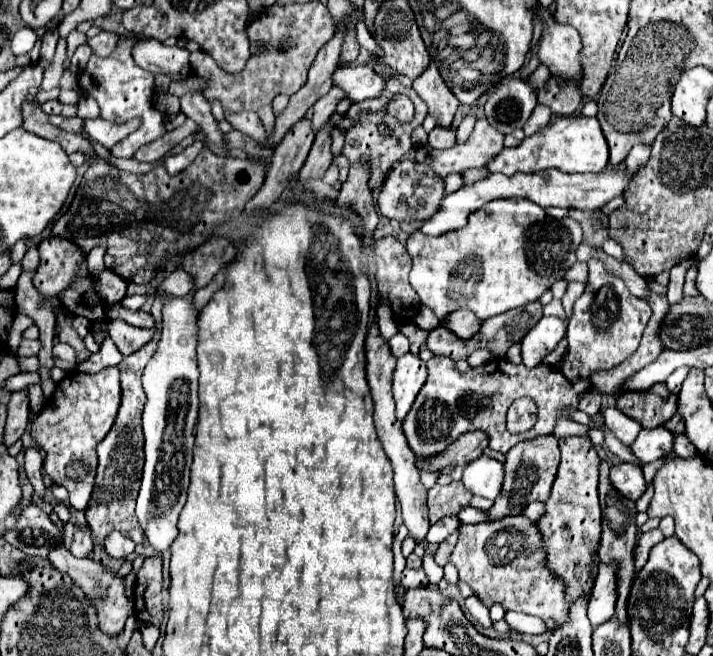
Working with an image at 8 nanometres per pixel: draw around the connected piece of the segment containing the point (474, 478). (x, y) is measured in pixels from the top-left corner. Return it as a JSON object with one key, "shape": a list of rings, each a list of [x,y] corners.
{"shape":[[[481,455],[471,465],[465,467],[461,481],[463,481],[465,489],[471,491],[473,495],[479,495],[485,499],[495,499],[503,485],[503,463],[487,457],[487,455]]]}

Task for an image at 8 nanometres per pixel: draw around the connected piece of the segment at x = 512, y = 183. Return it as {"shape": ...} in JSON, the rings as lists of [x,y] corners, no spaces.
{"shape":[[[623,165],[619,167],[609,167],[601,173],[577,173],[577,175],[567,175],[559,169],[547,169],[539,173],[515,173],[513,177],[503,177],[503,173],[491,173],[483,181],[477,181],[475,185],[463,185],[459,191],[447,195],[443,199],[443,207],[421,225],[421,233],[439,237],[449,231],[459,231],[467,225],[467,217],[477,211],[481,205],[493,201],[493,199],[503,199],[503,197],[523,197],[539,207],[565,207],[565,209],[583,209],[583,211],[599,211],[601,205],[611,201],[617,195],[623,195],[625,185],[633,177],[623,171]]]}

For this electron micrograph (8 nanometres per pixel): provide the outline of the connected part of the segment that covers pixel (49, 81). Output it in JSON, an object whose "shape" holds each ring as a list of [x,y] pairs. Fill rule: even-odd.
{"shape":[[[60,38],[57,43],[56,52],[51,65],[44,71],[43,81],[41,84],[41,88],[43,90],[52,90],[59,86],[60,79],[64,72],[63,64],[67,59],[66,49],[66,39]]]}

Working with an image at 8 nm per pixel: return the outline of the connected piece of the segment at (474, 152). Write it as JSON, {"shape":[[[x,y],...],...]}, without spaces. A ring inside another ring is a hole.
{"shape":[[[477,119],[473,133],[467,143],[455,145],[445,151],[431,149],[429,145],[417,147],[417,161],[433,167],[441,177],[447,173],[463,173],[463,169],[473,169],[485,165],[503,149],[503,135],[493,129],[487,119]]]}

